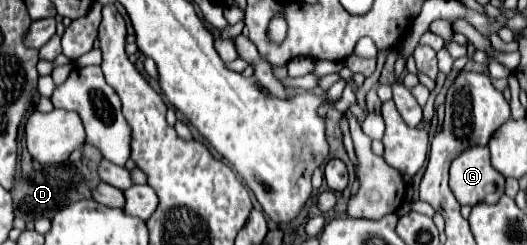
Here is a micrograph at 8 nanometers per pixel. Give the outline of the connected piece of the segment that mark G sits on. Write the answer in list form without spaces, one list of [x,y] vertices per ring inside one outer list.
[[[468,148],[450,166],[450,186],[460,204],[494,204],[504,196],[506,178],[490,164],[490,150]]]

